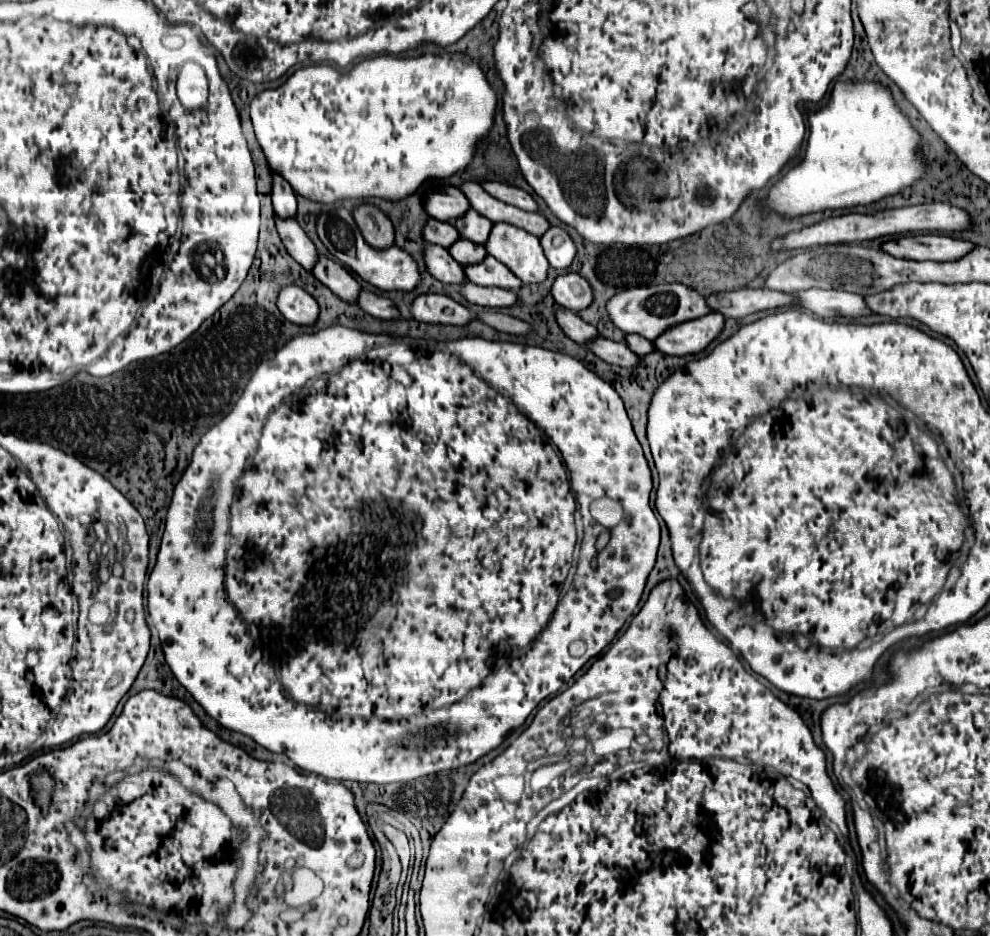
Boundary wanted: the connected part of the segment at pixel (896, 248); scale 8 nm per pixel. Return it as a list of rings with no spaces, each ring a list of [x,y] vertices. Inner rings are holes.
[[[911,234],[885,242],[881,248],[891,256],[907,260],[935,260],[935,262],[955,262],[973,250],[973,242],[957,240],[947,234]]]

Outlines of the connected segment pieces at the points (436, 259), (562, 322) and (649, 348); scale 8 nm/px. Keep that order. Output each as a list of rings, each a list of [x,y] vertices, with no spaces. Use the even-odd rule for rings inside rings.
[[[435,244],[427,246],[425,264],[427,264],[427,270],[437,280],[441,280],[443,284],[461,286],[461,282],[467,280],[467,276],[463,272],[463,266],[457,260],[453,260],[451,254],[445,248],[441,248],[441,246],[435,246]]]
[[[557,310],[557,322],[563,328],[563,332],[575,340],[577,344],[587,344],[593,342],[595,338],[599,338],[599,332],[593,324],[587,324],[581,316],[577,316],[575,312],[569,310]]]
[[[627,334],[627,344],[629,344],[629,348],[631,348],[635,354],[639,354],[639,356],[645,356],[645,354],[655,352],[653,342],[647,340],[647,338],[641,338],[641,336],[637,336],[637,334]]]

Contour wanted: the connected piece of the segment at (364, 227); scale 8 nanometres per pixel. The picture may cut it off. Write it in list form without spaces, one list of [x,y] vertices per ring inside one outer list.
[[[363,204],[363,206],[355,208],[353,218],[369,246],[381,250],[381,248],[389,248],[395,242],[393,224],[379,208],[375,208],[371,204]]]

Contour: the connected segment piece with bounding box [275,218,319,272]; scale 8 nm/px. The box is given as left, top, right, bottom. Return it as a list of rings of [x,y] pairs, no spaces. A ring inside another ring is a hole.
[[[275,218],[277,222],[277,230],[279,230],[279,236],[287,248],[287,252],[309,272],[313,272],[313,266],[317,264],[319,260],[319,252],[315,248],[315,244],[307,238],[307,234],[303,232],[303,228],[297,224],[297,220],[293,218],[287,218],[287,220],[281,220],[281,218]]]

